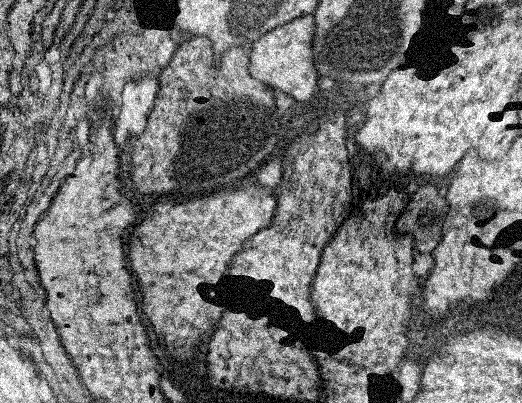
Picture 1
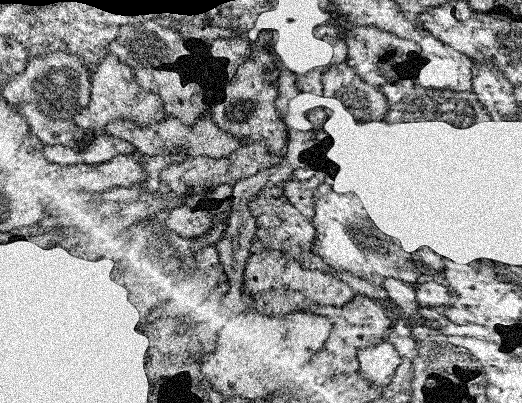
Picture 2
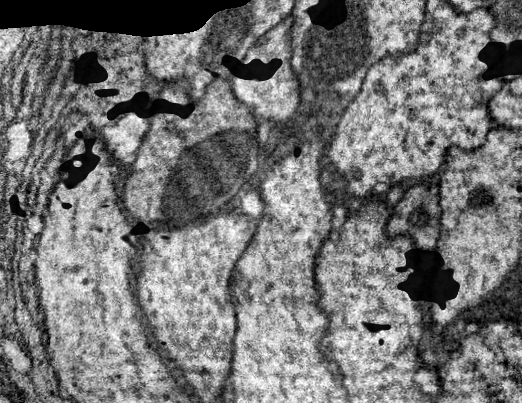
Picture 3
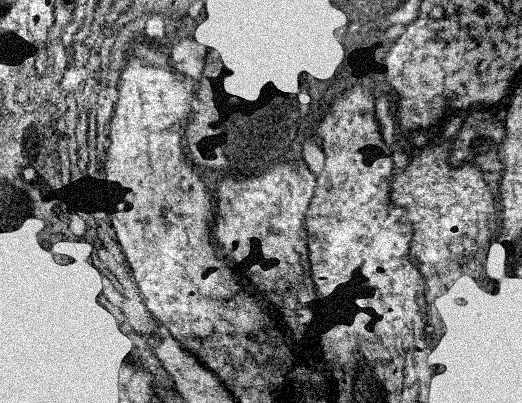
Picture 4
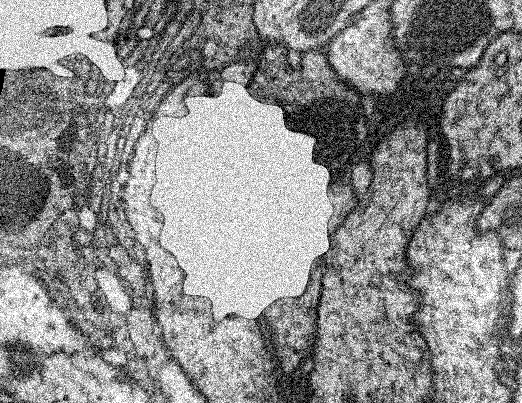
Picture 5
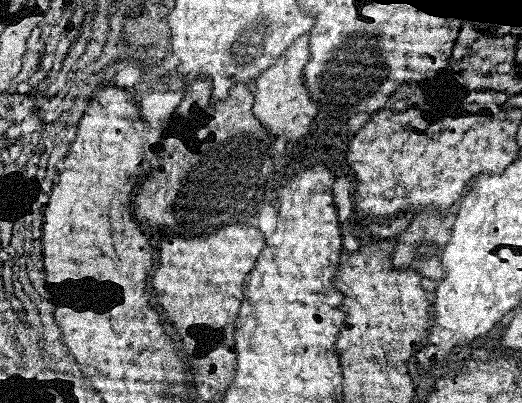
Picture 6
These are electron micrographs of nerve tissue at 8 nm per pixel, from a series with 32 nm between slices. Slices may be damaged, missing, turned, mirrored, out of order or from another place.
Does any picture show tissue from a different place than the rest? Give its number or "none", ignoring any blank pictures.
2

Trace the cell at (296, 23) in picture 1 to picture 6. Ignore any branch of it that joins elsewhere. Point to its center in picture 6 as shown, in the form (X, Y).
(282, 105)

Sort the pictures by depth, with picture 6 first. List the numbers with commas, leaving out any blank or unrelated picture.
6, 4, 5, 3, 1

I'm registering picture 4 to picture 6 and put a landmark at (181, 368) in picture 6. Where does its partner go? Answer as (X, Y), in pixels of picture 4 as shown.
(269, 312)

